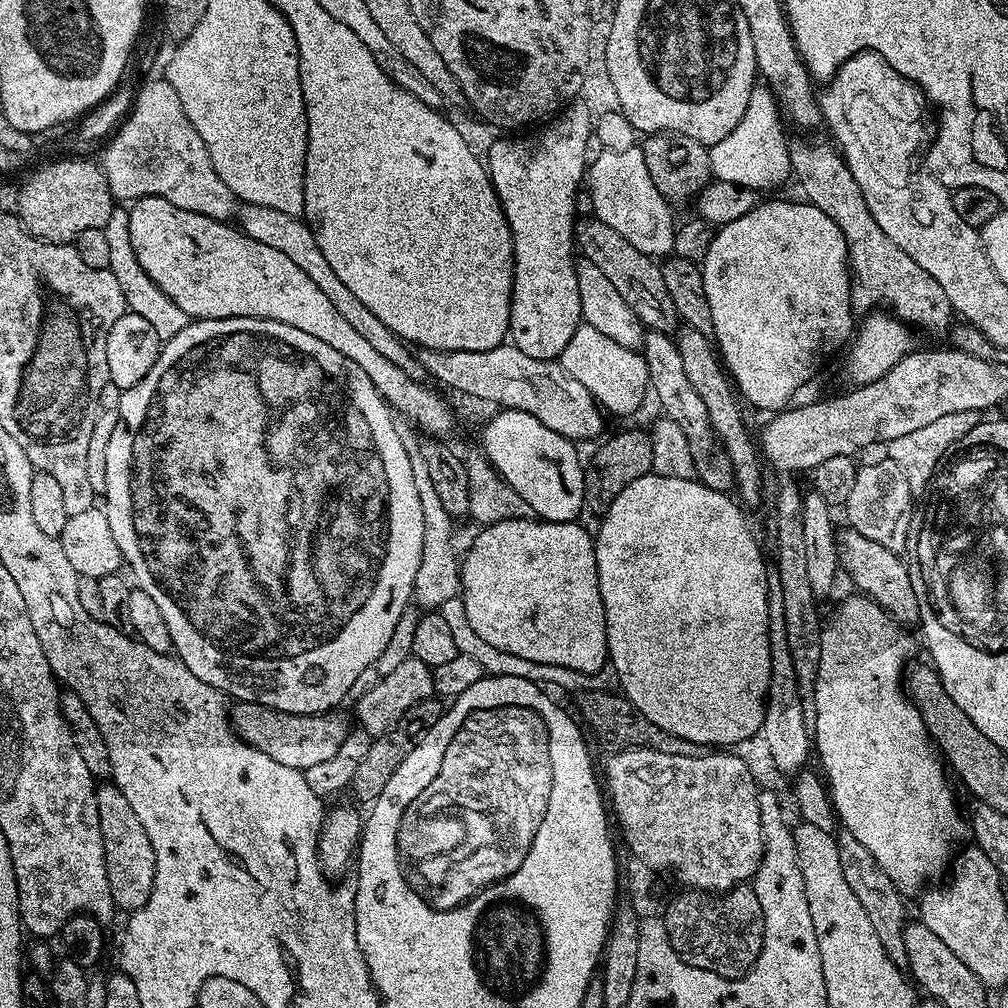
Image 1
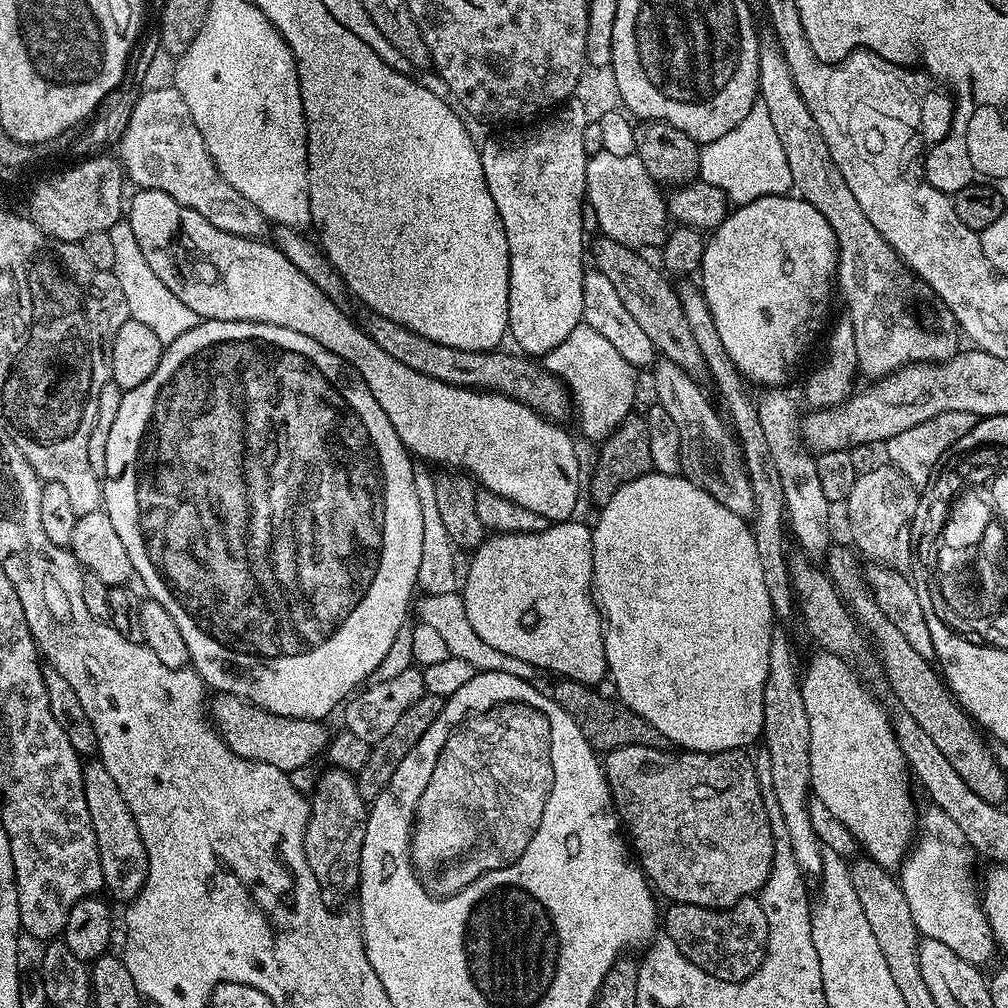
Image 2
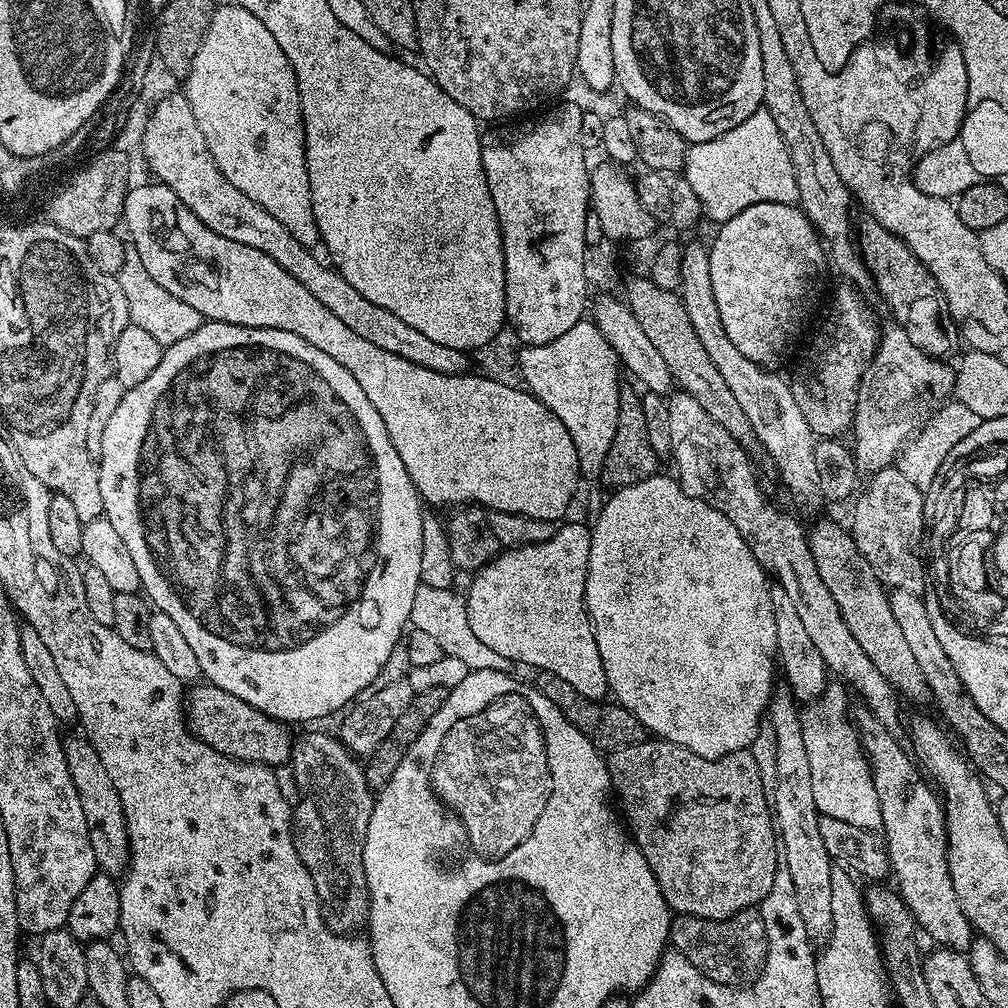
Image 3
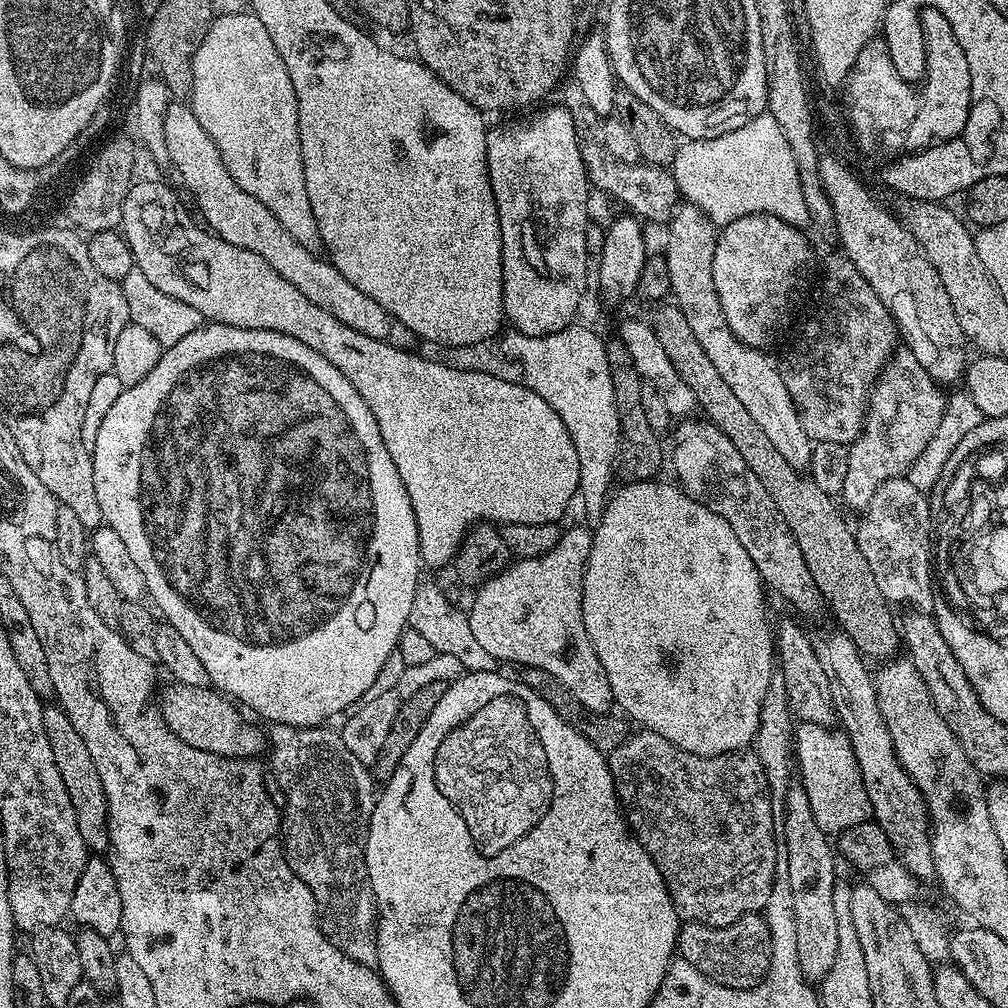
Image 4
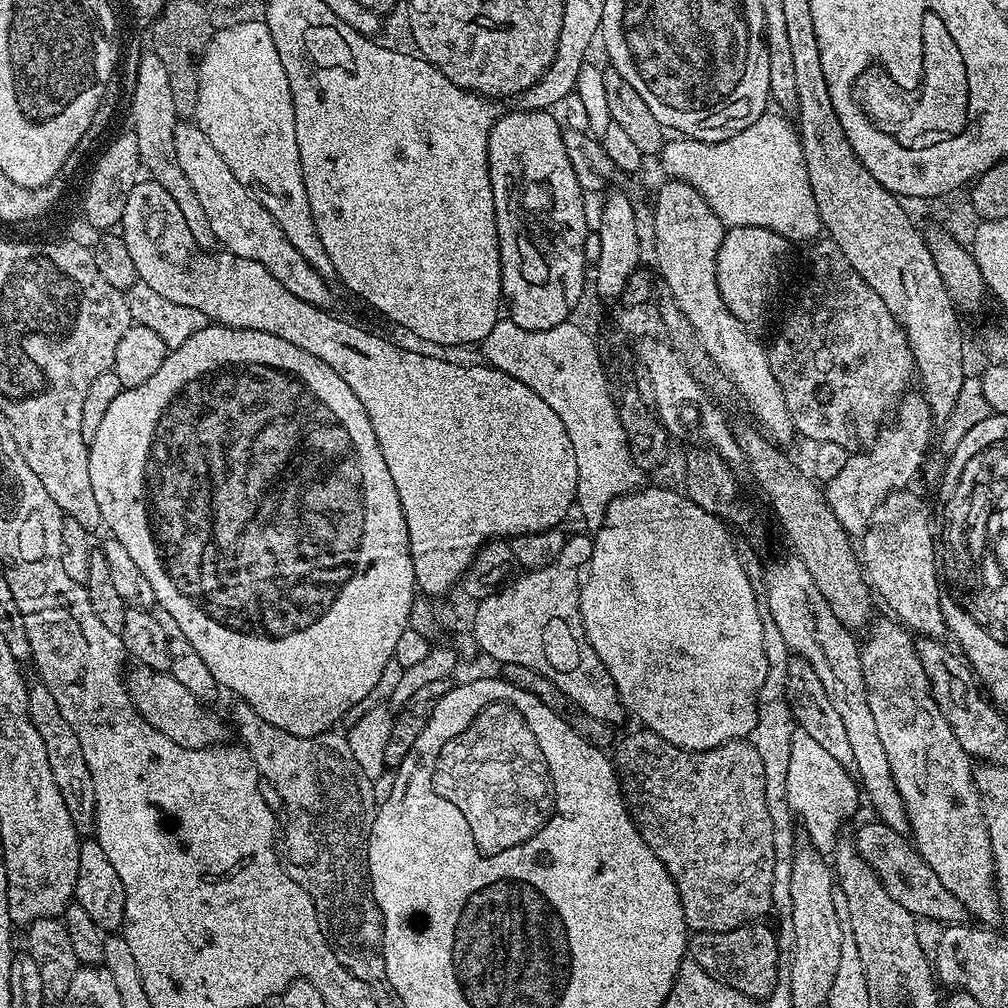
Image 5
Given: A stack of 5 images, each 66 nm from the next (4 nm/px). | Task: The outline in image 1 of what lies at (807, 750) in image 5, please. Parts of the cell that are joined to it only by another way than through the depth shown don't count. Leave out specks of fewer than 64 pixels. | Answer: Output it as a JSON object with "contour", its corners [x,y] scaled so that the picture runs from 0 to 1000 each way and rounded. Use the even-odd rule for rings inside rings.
{"contour":[[[845,589],[842,595],[837,595],[833,599],[833,604],[825,611],[825,616],[820,616],[819,622],[813,629],[813,656],[812,657],[812,669],[810,670],[810,681],[806,685],[806,694],[810,697],[810,713],[808,715],[808,746],[813,749],[813,758],[817,761],[815,765],[816,773],[819,775],[820,785],[835,818],[836,824],[847,827],[863,847],[867,847],[867,855],[875,859],[875,863],[887,875],[887,879],[898,887],[912,886],[933,864],[939,862],[942,857],[940,849],[940,836],[951,827],[957,824],[958,817],[952,814],[952,806],[948,803],[948,790],[944,787],[944,782],[940,779],[941,767],[931,749],[930,743],[920,726],[919,720],[913,711],[912,704],[902,693],[899,686],[898,671],[899,660],[906,654],[905,635],[901,632],[902,624],[894,621],[886,615],[884,609],[875,605],[875,601],[868,599],[862,591],[856,589]]]}

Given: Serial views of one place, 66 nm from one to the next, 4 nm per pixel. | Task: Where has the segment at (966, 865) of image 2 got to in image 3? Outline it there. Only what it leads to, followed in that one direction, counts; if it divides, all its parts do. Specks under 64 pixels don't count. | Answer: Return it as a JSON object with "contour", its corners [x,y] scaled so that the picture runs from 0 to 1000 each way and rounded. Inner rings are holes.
{"contour":[[[863,705],[855,706],[853,711],[848,711],[847,717],[853,727],[861,758],[865,761],[865,775],[867,784],[871,788],[871,800],[876,813],[875,829],[879,834],[881,856],[887,873],[889,869],[888,880],[891,882],[893,890],[899,895],[899,899],[905,904],[905,910],[915,922],[916,928],[918,925],[919,928],[926,929],[930,938],[959,942],[964,939],[966,922],[950,895],[950,887],[946,885],[942,871],[940,820],[937,814],[937,800],[934,791],[927,785],[924,777],[921,779],[913,771],[913,766],[905,759],[904,752],[893,743],[894,735],[890,731],[884,730],[879,724],[879,720],[875,716],[871,716],[871,712],[865,710]]]}

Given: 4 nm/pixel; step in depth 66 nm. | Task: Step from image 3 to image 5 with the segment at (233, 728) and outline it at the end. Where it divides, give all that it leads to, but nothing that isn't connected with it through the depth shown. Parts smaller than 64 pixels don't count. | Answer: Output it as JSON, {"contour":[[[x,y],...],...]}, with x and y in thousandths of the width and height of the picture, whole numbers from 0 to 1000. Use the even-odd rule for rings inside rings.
{"contour":[[[142,661],[132,662],[132,667],[128,666],[125,671],[125,682],[131,699],[135,701],[135,707],[144,714],[157,728],[165,728],[169,736],[173,736],[182,742],[208,742],[217,739],[228,730],[228,722],[225,717],[218,715],[218,710],[214,706],[209,706],[207,699],[198,694],[177,673],[173,673],[171,668],[155,667],[152,663]]]}

